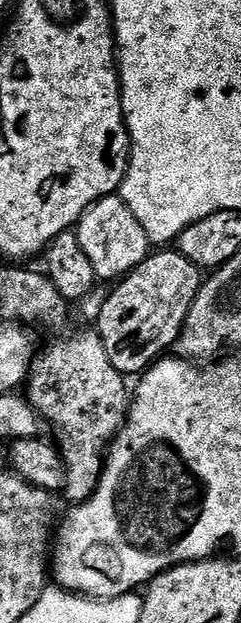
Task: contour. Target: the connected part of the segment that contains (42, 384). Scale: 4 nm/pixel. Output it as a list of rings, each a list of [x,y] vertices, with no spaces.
[[[95,329],[63,335],[44,351],[42,348],[31,361],[25,380],[25,398],[55,434],[54,442],[67,467],[68,504],[86,503],[97,489],[105,456],[127,417],[127,383],[113,361],[109,361],[109,353],[105,353],[105,345]]]

